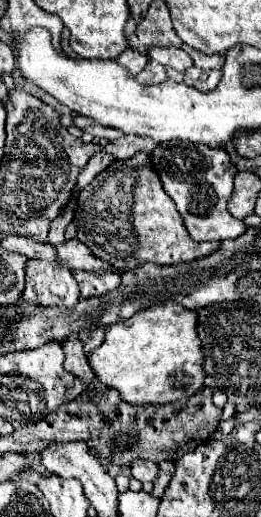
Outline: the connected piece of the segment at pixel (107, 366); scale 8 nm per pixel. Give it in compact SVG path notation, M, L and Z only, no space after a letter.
M161 303L151 309L139 311L131 319L107 327L105 341L89 355L89 365L93 367L97 379L103 385L117 389L121 399L133 405L147 405L147 403L161 405L195 395L205 381L201 341L197 335L197 315L195 311L185 309L177 303Z

